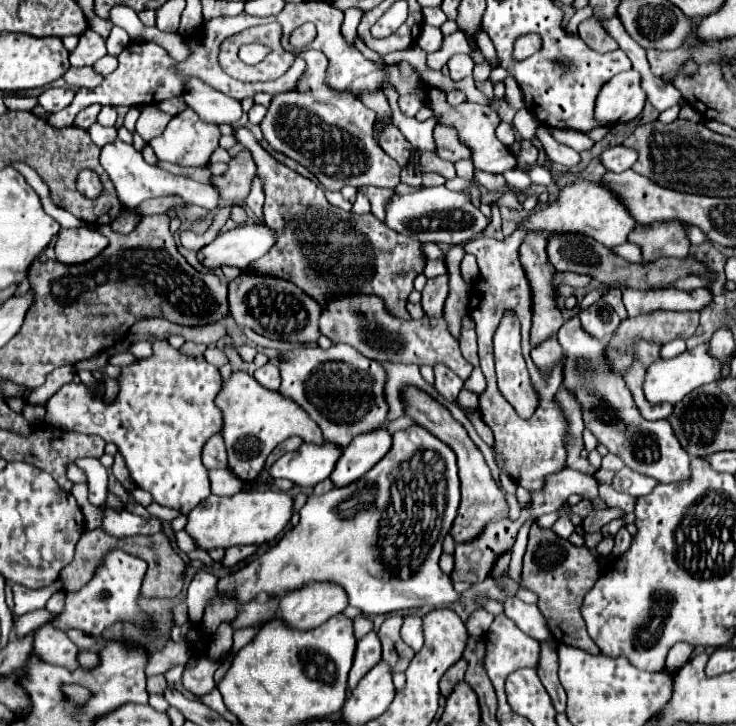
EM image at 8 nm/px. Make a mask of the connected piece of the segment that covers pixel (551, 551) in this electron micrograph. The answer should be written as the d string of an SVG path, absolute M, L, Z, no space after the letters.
M536 523L528 535L528 547L522 561L522 579L520 585L538 595L538 609L546 617L548 627L558 643L578 647L592 655L600 653L596 643L590 639L586 631L586 623L580 613L580 605L584 595L594 587L598 577L602 575L602 567L598 563L598 555L588 547L574 547L566 539L556 537L552 529L540 529Z

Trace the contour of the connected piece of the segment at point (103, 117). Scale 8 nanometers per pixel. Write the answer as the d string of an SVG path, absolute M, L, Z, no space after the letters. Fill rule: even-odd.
M108 105L108 107L102 107L102 111L98 115L98 123L104 125L104 127L112 127L116 123L116 117L118 117L116 107L114 105Z

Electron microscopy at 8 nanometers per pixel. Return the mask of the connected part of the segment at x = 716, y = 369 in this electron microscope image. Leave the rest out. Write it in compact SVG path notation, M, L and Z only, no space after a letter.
M700 345L692 351L684 351L682 355L674 357L674 359L658 359L654 361L648 369L646 369L646 377L644 377L644 397L648 399L648 403L658 405L658 403L678 403L682 401L690 391L698 389L700 385L712 383L720 379L720 361L716 361L714 357L710 357L708 353L708 345Z

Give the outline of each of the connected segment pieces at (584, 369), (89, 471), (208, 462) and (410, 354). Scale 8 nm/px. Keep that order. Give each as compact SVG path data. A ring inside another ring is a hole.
M578 317L566 321L558 331L558 341L564 349L564 387L576 389L578 401L584 405L584 425L596 435L598 443L604 443L610 453L620 455L626 467L656 477L660 483L676 483L690 479L690 457L676 441L668 421L646 421L626 383L616 381L604 365L604 341L588 337L580 329Z
M81 458L75 461L76 465L84 469L88 482L88 501L92 505L104 505L108 493L108 473L97 458Z
M212 435L202 447L202 463L206 469L226 469L228 455L224 449L224 439L220 435Z
M334 295L320 313L320 333L332 343L346 343L368 359L390 363L438 365L444 363L460 379L468 379L472 365L462 357L458 341L448 331L444 317L424 315L422 319L400 319L392 315L378 295Z

